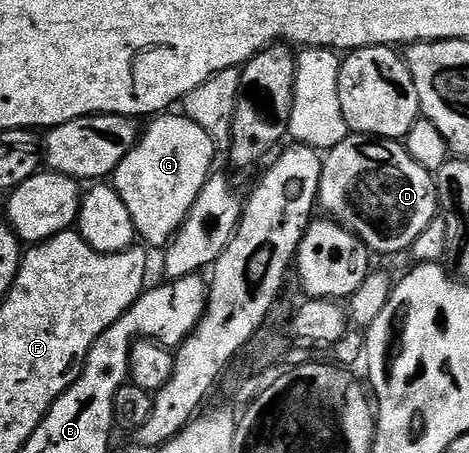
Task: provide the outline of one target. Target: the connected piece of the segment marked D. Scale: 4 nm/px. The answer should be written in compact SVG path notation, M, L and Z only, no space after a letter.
M350 134L345 141L339 142L339 146L324 153L317 203L328 219L361 239L373 254L412 249L416 239L427 230L432 220L439 216L434 173L419 166L419 162L411 158L402 141L385 140L381 136Z

